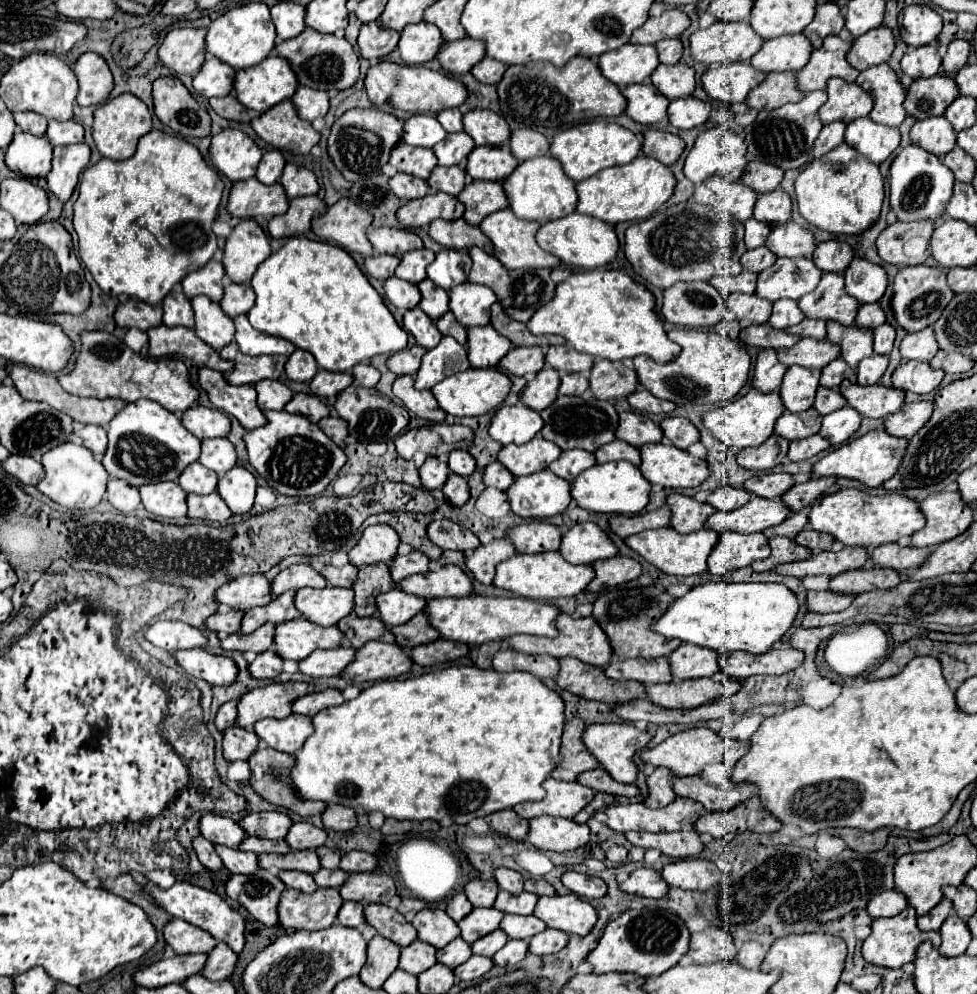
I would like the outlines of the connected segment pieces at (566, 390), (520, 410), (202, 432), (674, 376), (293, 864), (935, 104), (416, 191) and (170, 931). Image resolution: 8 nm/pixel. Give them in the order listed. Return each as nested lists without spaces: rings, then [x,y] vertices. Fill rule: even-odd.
[[[567,373],[561,377],[561,395],[583,395],[589,389],[589,379],[585,373]]]
[[[517,403],[513,407],[501,405],[495,411],[489,433],[501,445],[527,443],[541,431],[541,427],[543,427],[541,415],[537,411],[525,407],[523,403]]]
[[[193,405],[181,417],[187,431],[191,431],[199,439],[209,437],[227,437],[231,431],[231,419],[217,409],[207,409],[203,405]]]
[[[673,329],[669,331],[669,339],[681,345],[681,355],[671,363],[655,363],[651,357],[635,357],[633,365],[637,377],[645,389],[649,389],[657,399],[673,401],[675,405],[687,403],[721,403],[731,401],[741,387],[747,383],[751,359],[747,349],[731,341],[729,337],[721,337],[715,331],[699,331],[699,329]]]
[[[289,851],[285,855],[269,855],[269,853],[263,853],[263,855],[257,855],[257,865],[261,869],[271,869],[271,867],[277,867],[277,869],[291,869],[291,871],[303,871],[303,873],[317,873],[321,869],[319,865],[319,857],[315,851]]]
[[[933,75],[927,79],[915,79],[907,89],[905,109],[915,119],[927,119],[943,115],[945,109],[959,97],[959,87],[949,75]]]
[[[397,173],[389,181],[389,187],[403,201],[419,199],[419,197],[429,193],[429,185],[427,185],[425,179],[419,179],[419,177],[413,177],[413,175],[405,175],[405,173]]]
[[[171,919],[163,927],[163,939],[167,947],[173,949],[175,955],[185,953],[207,953],[211,951],[211,945],[217,941],[203,929],[195,929],[195,925],[179,919]]]

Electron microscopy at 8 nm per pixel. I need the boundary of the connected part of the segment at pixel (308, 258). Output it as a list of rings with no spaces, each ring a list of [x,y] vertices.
[[[291,237],[259,265],[251,285],[257,293],[257,301],[247,313],[249,323],[267,335],[283,337],[299,349],[307,349],[317,365],[327,371],[349,371],[353,365],[369,361],[379,353],[391,355],[407,347],[407,333],[397,325],[381,295],[371,287],[353,257],[341,247],[311,241],[307,237]]]

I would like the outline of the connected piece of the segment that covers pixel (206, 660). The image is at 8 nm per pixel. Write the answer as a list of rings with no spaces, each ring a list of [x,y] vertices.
[[[205,649],[173,651],[171,655],[175,663],[181,665],[191,677],[203,679],[209,685],[227,685],[237,677],[237,667],[229,657],[211,655]]]

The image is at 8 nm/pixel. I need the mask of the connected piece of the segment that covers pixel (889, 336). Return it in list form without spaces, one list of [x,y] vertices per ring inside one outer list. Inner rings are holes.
[[[889,323],[879,325],[875,331],[875,353],[879,355],[889,355],[895,343],[895,329]]]

